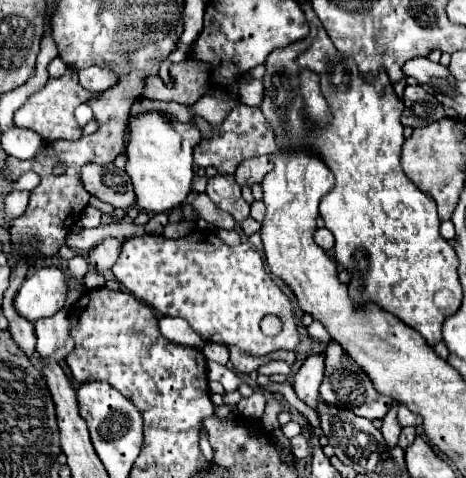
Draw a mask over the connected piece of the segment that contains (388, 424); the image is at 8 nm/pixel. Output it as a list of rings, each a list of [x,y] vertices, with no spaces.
[[[396,404],[390,408],[390,412],[384,416],[384,424],[380,428],[384,440],[388,446],[396,446],[398,444],[398,436],[400,436],[400,426],[396,422]]]

